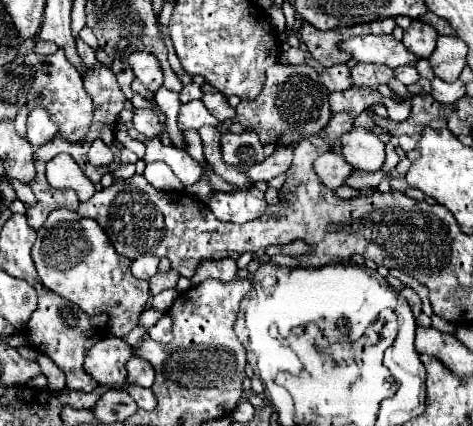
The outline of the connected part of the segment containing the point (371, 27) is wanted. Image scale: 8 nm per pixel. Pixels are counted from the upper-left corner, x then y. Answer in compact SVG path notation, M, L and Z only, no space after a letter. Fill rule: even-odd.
M383 18L369 24L365 22L365 24L355 24L355 26L343 26L343 28L335 28L327 32L317 30L311 24L303 22L299 28L299 38L307 46L313 60L317 60L321 66L327 68L327 66L345 62L345 52L339 50L339 42L353 36L361 36L361 34L391 34L393 28L395 28L393 18Z

